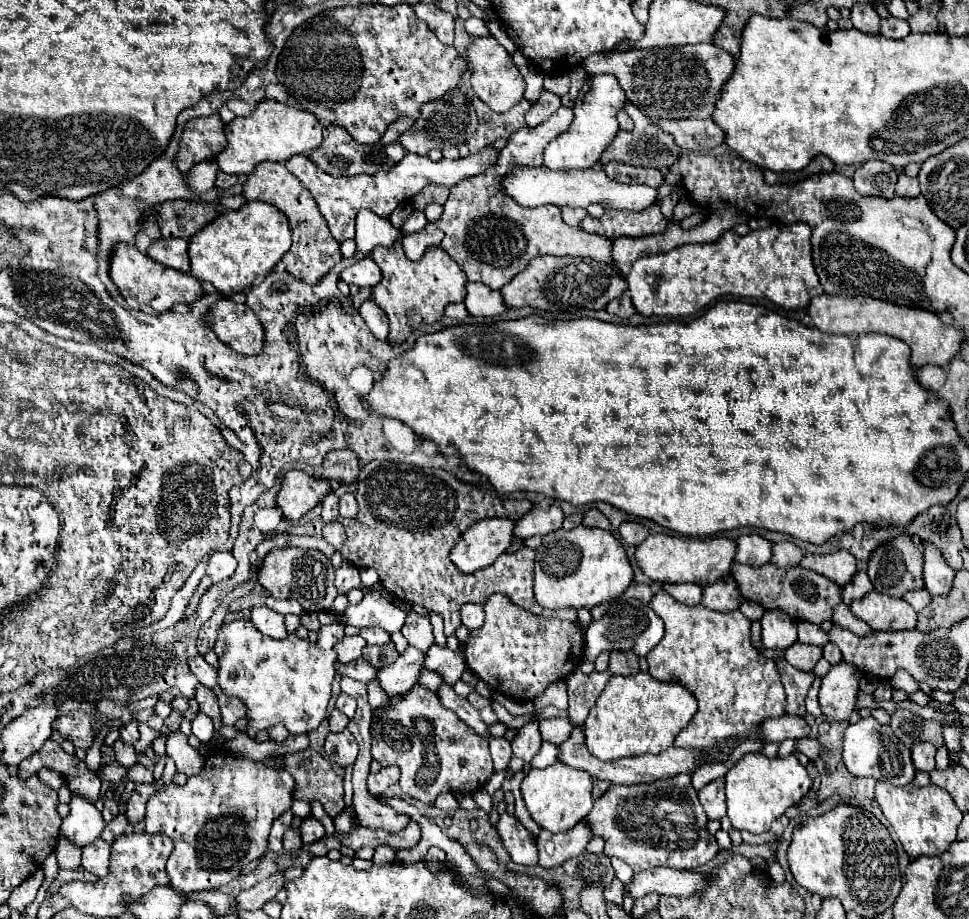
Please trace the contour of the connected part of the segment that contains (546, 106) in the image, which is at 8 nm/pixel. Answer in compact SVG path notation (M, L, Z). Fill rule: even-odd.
M543 91L541 97L531 105L531 109L525 113L525 121L529 127L539 125L541 121L549 119L557 109L561 107L561 97L553 95L549 91Z

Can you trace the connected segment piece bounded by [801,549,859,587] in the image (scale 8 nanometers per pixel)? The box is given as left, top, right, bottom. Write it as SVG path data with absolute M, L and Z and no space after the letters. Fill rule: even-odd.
M837 549L827 555L805 555L801 565L805 569L817 571L819 575L825 575L839 587L845 587L847 583L851 583L859 571L857 559L851 557L851 553L847 549Z

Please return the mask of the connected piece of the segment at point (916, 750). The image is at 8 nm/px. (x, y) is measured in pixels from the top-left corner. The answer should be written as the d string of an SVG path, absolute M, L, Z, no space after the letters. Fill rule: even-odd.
M919 741L911 747L913 765L917 771L933 771L935 769L935 747L927 741Z

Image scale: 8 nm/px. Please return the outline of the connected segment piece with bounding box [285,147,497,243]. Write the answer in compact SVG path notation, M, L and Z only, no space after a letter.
M493 147L483 149L483 153L461 157L457 161L451 159L441 159L441 161L431 161L429 157L413 155L407 153L399 163L395 163L389 171L379 171L375 175L353 175L353 177L333 177L329 173L323 173L315 163L311 163L305 155L295 155L291 157L285 167L307 187L307 191L313 195L321 215L325 217L331 235L341 243L345 239L355 237L355 213L363 207L379 213L381 217L389 217L393 209L397 209L401 203L409 201L419 193L423 187L435 183L435 185L455 185L463 177L471 177L475 173L483 173L491 161L495 161L497 151Z

